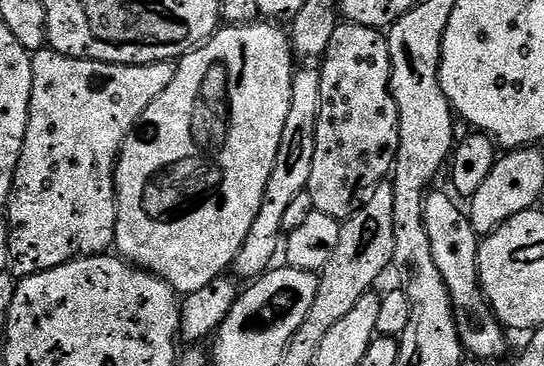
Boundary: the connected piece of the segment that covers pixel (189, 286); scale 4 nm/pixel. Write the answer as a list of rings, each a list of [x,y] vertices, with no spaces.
[[[274,22],[219,27],[205,44],[177,61],[172,82],[168,82],[168,90],[164,90],[164,94],[156,97],[148,106],[148,110],[144,110],[144,114],[138,119],[138,123],[127,136],[122,151],[118,154],[114,170],[118,217],[113,247],[117,255],[127,264],[135,265],[153,276],[160,277],[169,288],[174,289],[175,293],[185,294],[204,290],[208,282],[219,279],[225,273],[222,271],[233,265],[238,257],[238,251],[244,246],[244,238],[248,238],[248,230],[252,230],[252,222],[256,222],[256,214],[260,214],[264,190],[268,186],[268,178],[272,178],[272,166],[276,166],[280,138],[284,138],[284,122],[288,122],[288,106],[292,106],[292,86],[296,71],[296,57],[290,46],[290,37],[283,29],[281,32],[278,28],[281,27]]]

